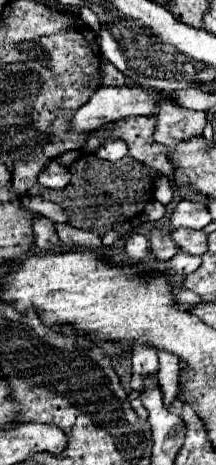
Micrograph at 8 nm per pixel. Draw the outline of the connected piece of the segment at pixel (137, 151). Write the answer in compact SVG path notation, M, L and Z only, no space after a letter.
M136 116L136 118L118 120L110 136L124 140L128 144L128 154L136 162L150 166L152 170L172 180L174 178L173 165L168 160L166 146L154 140L154 130L156 130L156 122L152 118Z

